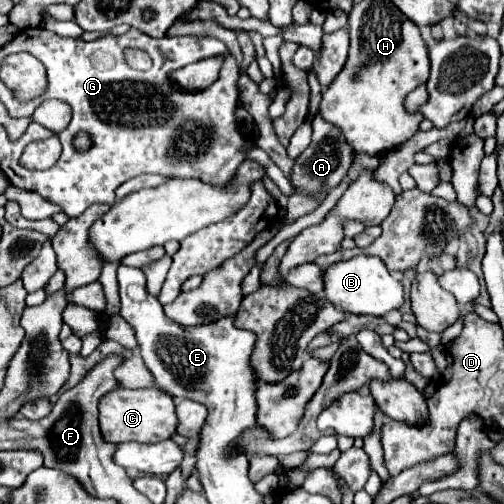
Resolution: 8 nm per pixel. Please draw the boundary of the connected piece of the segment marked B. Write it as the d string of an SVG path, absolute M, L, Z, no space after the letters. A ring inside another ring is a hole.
M355 256L337 262L325 270L323 282L327 300L351 314L385 316L389 310L397 310L403 304L403 284L389 274L387 266L377 256Z

